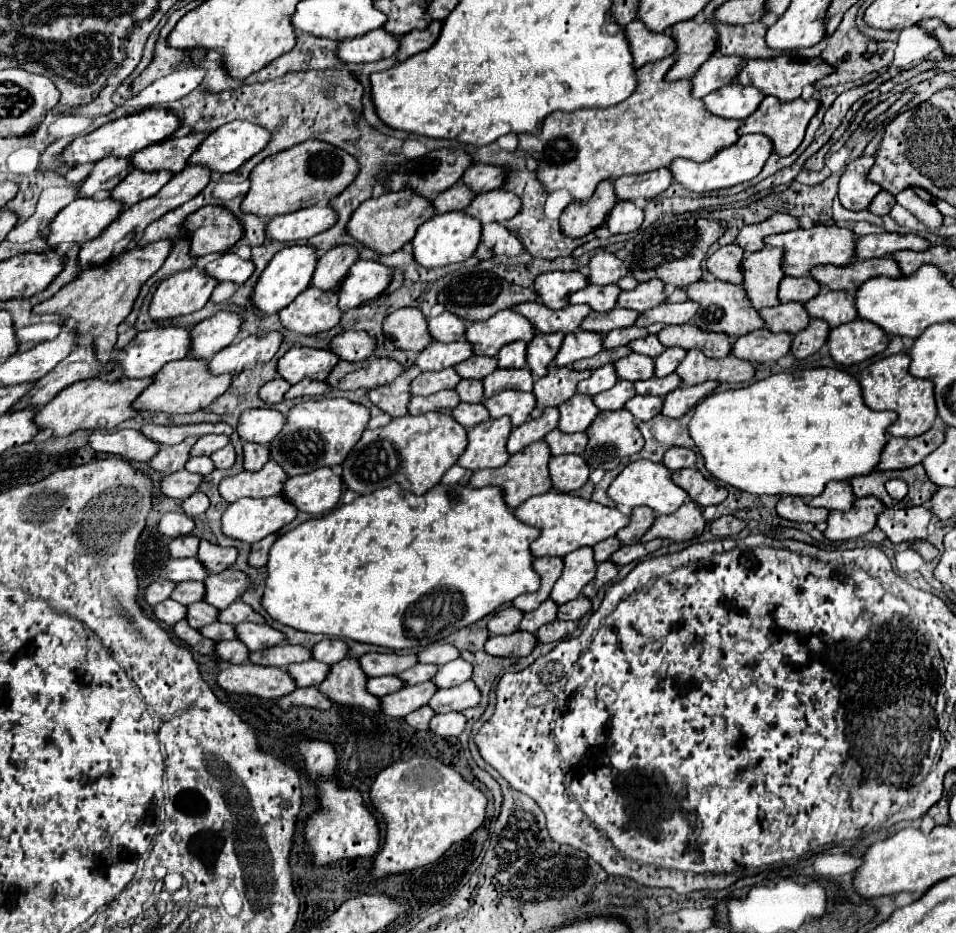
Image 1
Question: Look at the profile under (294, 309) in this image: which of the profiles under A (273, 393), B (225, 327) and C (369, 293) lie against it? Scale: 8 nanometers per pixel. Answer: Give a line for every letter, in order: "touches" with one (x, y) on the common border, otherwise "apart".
A: apart
B: apart
C: touches (338, 300)

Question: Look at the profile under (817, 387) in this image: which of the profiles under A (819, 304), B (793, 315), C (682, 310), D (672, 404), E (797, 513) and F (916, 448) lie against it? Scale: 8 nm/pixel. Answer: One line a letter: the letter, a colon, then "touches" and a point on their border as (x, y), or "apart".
A: apart
B: apart
C: apart
D: touches (701, 399)
E: touches (793, 495)
F: touches (880, 453)

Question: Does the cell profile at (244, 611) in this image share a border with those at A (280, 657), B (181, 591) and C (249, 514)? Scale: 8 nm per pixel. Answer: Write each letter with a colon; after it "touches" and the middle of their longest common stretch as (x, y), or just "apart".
A: apart
B: apart
C: apart

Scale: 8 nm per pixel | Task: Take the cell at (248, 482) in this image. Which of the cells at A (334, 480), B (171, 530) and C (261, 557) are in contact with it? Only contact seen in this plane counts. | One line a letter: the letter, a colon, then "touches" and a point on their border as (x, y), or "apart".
A: touches (283, 485)
B: apart
C: apart

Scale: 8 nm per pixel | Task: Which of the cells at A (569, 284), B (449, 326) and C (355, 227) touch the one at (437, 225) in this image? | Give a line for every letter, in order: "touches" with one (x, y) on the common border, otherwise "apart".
A: apart
B: apart
C: touches (419, 227)

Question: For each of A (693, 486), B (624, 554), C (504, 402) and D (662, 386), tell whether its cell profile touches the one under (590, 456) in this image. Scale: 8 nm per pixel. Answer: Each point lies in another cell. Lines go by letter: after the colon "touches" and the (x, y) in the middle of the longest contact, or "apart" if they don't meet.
A: apart
B: apart
C: apart
D: apart

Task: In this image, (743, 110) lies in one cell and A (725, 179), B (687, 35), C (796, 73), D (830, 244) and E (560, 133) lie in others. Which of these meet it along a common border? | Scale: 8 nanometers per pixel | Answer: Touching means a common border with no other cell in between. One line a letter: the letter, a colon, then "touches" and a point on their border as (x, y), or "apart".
A: apart
B: apart
C: touches (752, 85)
D: apart
E: touches (718, 114)

